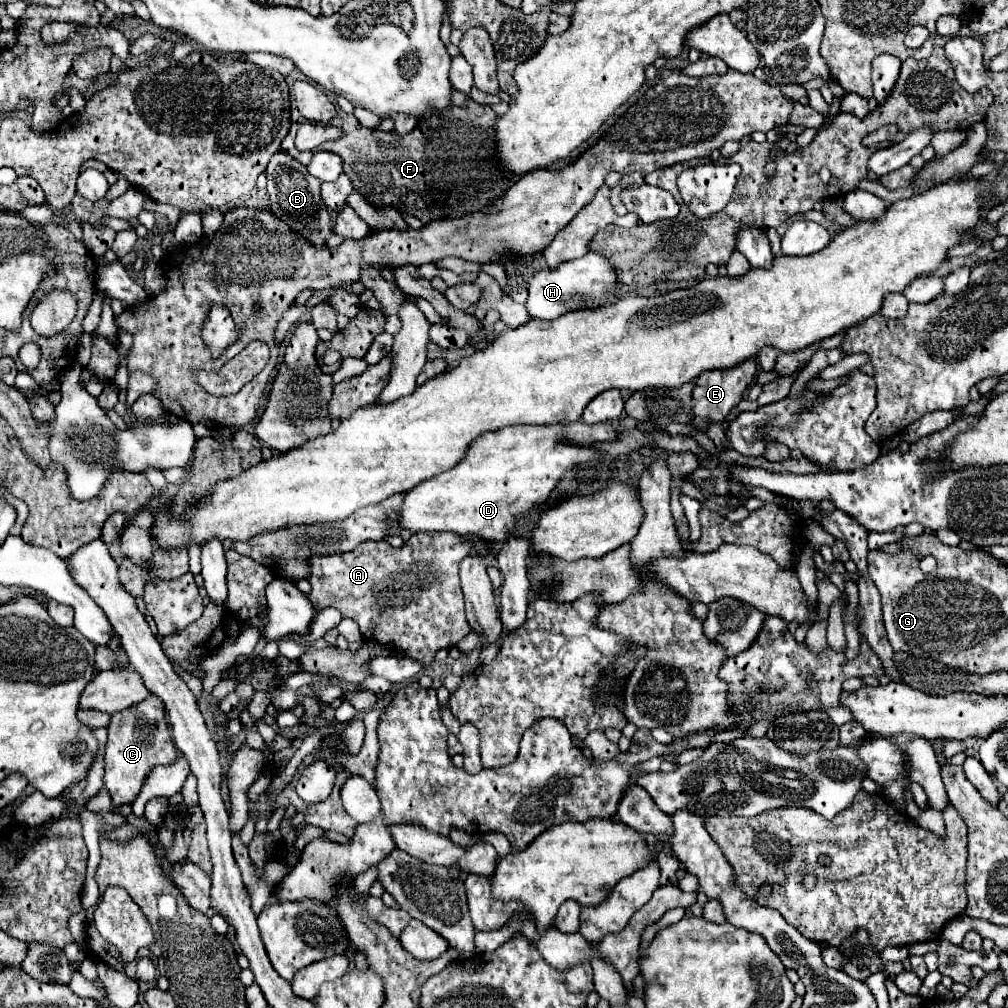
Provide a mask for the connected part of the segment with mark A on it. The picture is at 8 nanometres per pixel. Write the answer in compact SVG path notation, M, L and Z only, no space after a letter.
M417 533L411 535L411 539L399 549L393 549L387 541L365 541L349 553L311 555L307 577L311 583L311 593L307 597L317 611L335 607L343 613L343 617L353 619L365 639L373 637L373 641L403 651L407 657L419 663L431 663L439 649L453 647L471 633L465 619L463 593L459 585L459 563L469 555L487 557L489 553L489 541L477 545L455 533Z

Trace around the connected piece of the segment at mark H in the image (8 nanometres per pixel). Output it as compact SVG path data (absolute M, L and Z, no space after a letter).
M593 251L587 255L573 259L569 263L561 263L555 269L539 269L529 277L529 299L527 311L533 319L557 319L567 311L583 309L583 307L599 307L613 297L613 289L619 287L617 275L611 263Z

